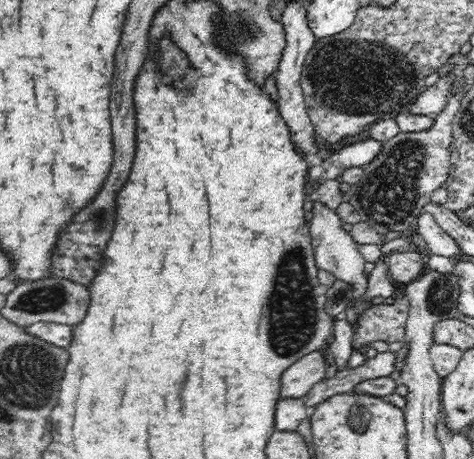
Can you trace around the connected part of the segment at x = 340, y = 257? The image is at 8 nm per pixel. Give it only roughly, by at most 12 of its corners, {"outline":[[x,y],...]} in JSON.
{"outline":[[314,202],[308,226],[316,265],[367,288],[365,257],[334,210]]}

